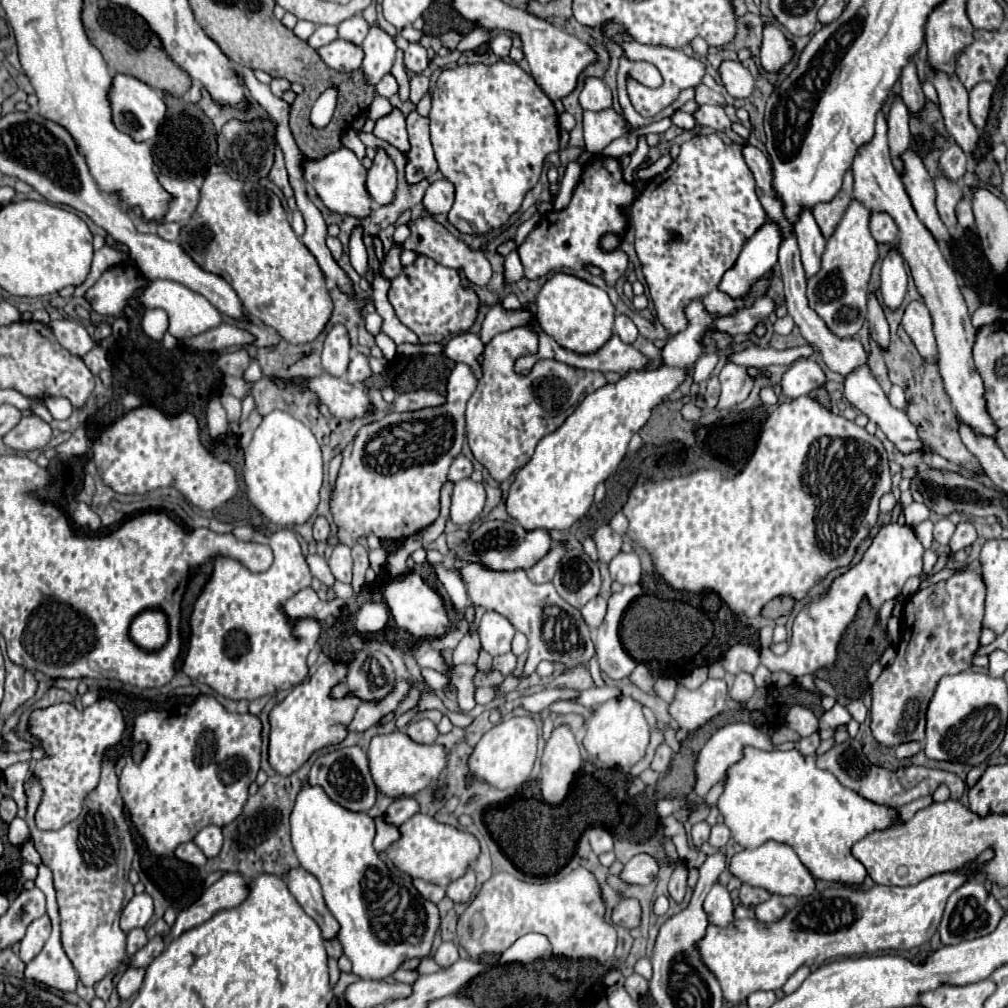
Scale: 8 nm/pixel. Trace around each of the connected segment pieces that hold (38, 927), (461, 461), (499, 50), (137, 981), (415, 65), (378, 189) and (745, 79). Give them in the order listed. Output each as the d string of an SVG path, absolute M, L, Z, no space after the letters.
M47 915L35 919L29 927L27 927L27 933L21 941L21 961L29 963L45 945L45 941L49 939L51 935L51 919Z
M459 455L459 457L453 461L447 479L453 481L453 483L457 483L457 481L461 481L461 479L467 479L471 473L473 473L471 461L469 461L465 455Z
M499 33L493 41L491 41L491 51L499 57L499 59L507 59L509 57L509 49L511 49L511 37L505 33Z
M127 969L121 975L119 983L117 983L117 995L119 995L119 999L127 1001L129 997L133 997L139 991L139 987L141 987L143 977L145 977L145 969Z
M411 43L405 49L405 67L413 73L423 73L429 65L429 57L427 57L427 49L419 43Z
M377 147L373 167L367 175L367 189L375 205L389 205L395 201L397 187L397 171L383 147Z
M723 61L719 73L721 83L733 99L743 99L753 93L753 75L739 61Z

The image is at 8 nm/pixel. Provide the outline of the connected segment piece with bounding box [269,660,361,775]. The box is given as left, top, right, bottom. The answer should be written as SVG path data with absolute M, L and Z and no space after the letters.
M323 663L317 667L309 681L299 683L291 693L277 703L269 713L269 765L279 775L291 775L309 759L309 755L321 747L335 745L347 735L347 725L353 721L361 699L329 699L333 683L339 683L345 677L343 663Z

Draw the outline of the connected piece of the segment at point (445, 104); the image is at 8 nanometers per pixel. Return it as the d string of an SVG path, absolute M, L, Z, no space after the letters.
M471 63L445 69L433 91L429 121L439 171L457 191L449 221L461 233L483 235L507 223L525 193L539 181L545 157L559 151L557 111L517 63Z

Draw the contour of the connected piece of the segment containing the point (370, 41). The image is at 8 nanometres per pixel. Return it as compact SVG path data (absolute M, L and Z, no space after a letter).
M371 27L363 41L363 75L367 85L377 85L393 67L395 61L395 41L379 27Z

